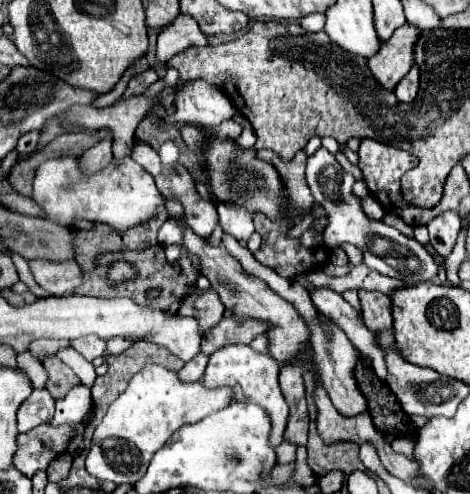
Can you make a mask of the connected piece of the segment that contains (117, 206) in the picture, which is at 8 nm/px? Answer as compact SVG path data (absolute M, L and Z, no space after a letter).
M76 156L52 158L38 168L34 178L34 200L44 208L48 220L56 224L72 226L76 218L86 218L92 222L106 222L118 232L142 224L142 220L148 220L152 212L164 204L154 186L154 178L132 158L112 160L108 168L88 176L80 170L80 160Z

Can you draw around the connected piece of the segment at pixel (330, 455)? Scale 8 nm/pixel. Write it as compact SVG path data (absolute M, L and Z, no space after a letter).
M310 420L308 428L308 466L314 470L314 474L322 476L332 470L340 470L344 476L350 472L362 468L362 472L368 472L364 464L358 458L358 444L332 444L324 446L316 432L314 420Z

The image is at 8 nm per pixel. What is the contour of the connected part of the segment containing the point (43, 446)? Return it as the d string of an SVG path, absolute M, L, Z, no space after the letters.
M70 424L62 426L42 426L40 430L30 430L18 436L18 452L14 466L28 478L36 472L46 470L48 464L68 450L74 436Z

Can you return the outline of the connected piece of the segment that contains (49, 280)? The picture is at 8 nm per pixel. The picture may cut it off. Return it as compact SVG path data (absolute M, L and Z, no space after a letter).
M30 260L28 264L36 282L54 296L68 294L72 288L82 284L82 270L76 260Z

